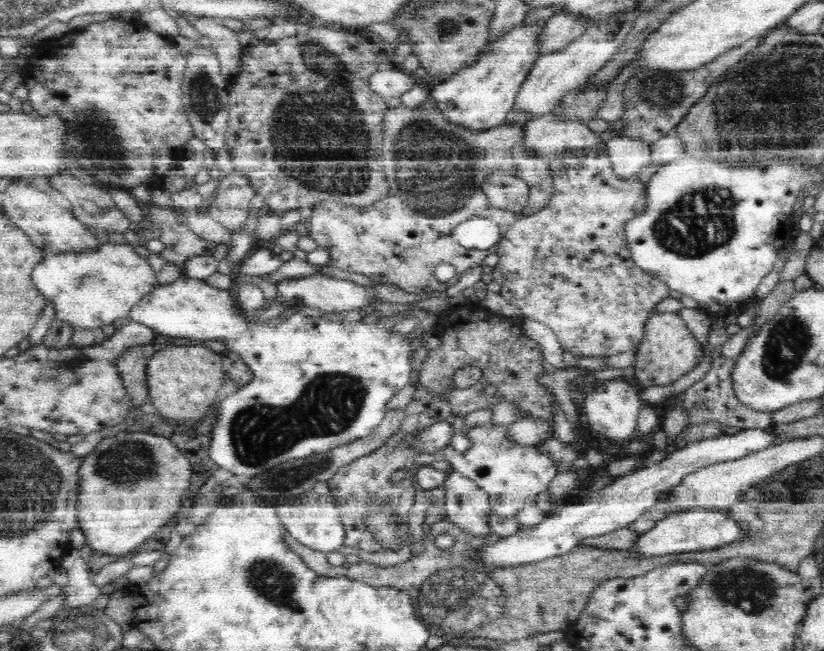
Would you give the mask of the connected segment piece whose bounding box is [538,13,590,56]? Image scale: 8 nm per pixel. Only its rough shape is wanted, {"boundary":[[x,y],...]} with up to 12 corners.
{"boundary":[[562,13],[548,19],[538,38],[541,56],[578,40],[590,25]]}

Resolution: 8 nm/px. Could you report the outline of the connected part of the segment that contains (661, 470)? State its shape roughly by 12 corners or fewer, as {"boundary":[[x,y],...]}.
{"boundary":[[743,429],[670,449],[534,527],[472,550],[494,567],[628,527],[706,466],[777,445]]}

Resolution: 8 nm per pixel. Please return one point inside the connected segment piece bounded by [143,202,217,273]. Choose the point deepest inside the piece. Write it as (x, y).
(180, 243)

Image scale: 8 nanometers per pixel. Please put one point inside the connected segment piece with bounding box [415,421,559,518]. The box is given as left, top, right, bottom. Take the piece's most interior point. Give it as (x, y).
(512, 475)

